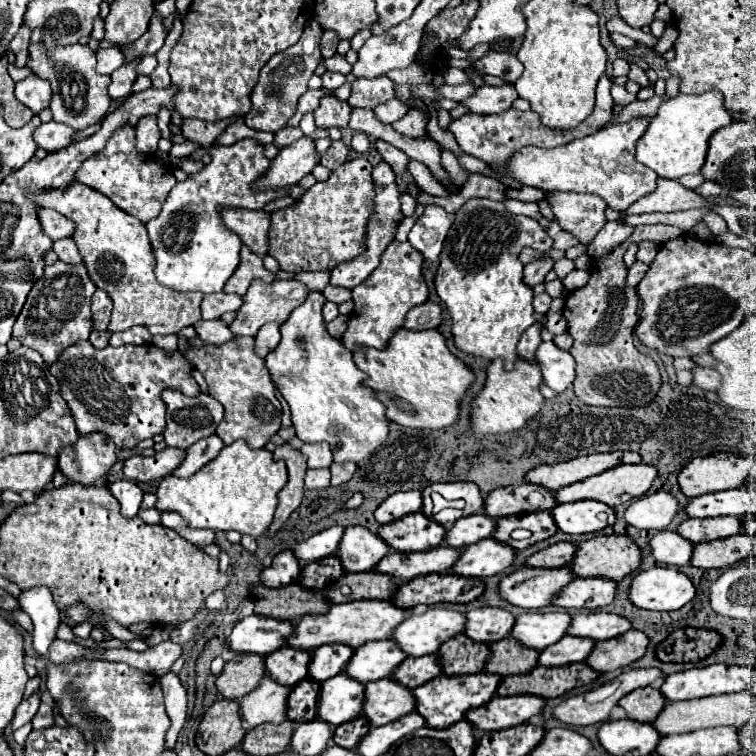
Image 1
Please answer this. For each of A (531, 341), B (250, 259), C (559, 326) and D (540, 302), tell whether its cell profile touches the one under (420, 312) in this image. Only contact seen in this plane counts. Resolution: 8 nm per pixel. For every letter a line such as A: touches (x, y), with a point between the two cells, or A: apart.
A: apart
B: apart
C: apart
D: apart

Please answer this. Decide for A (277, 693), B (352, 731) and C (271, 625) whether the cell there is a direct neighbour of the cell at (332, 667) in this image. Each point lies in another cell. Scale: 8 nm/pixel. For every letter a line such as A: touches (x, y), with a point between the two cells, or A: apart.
A: apart
B: apart
C: apart

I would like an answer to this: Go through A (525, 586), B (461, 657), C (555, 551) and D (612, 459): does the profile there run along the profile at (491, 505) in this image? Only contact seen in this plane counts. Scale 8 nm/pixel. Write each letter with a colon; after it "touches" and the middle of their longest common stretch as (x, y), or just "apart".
A: apart
B: apart
C: apart
D: touches (539, 485)

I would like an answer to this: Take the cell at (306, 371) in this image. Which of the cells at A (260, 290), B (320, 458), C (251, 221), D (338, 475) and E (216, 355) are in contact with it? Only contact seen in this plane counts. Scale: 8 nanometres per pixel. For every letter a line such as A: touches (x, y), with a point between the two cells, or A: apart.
A: touches (296, 307)
B: touches (324, 442)
C: apart
D: touches (346, 461)
E: touches (269, 372)

